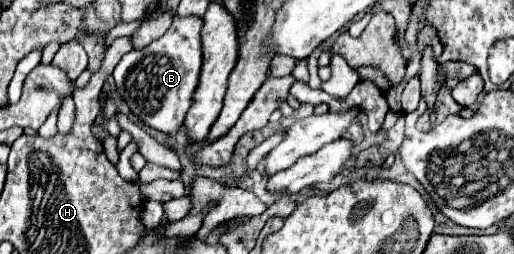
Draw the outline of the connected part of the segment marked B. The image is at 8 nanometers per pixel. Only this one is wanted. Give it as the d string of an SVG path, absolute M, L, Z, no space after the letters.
M173 16L171 28L161 38L143 50L131 50L125 54L113 72L117 92L129 104L131 112L147 126L165 134L175 134L183 126L185 114L193 102L193 92L197 88L203 62L199 36L201 26L201 18Z

